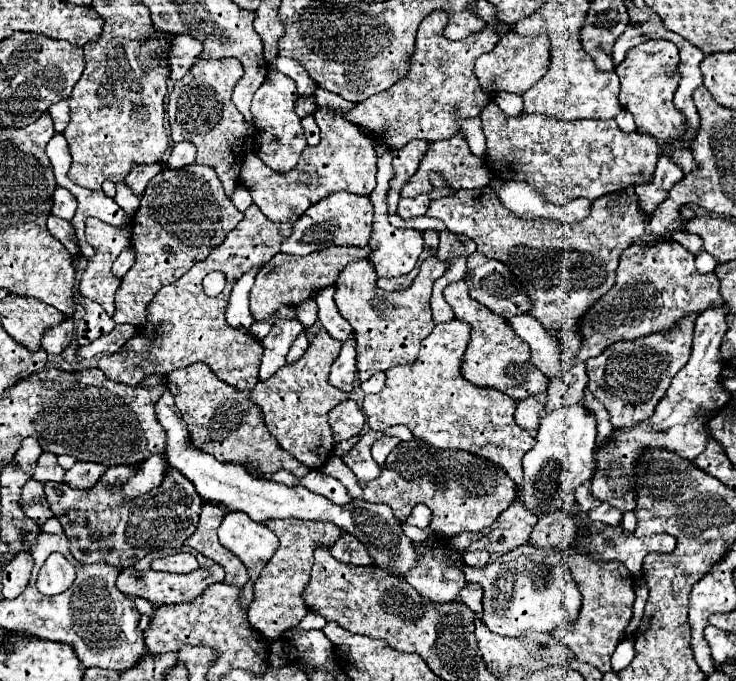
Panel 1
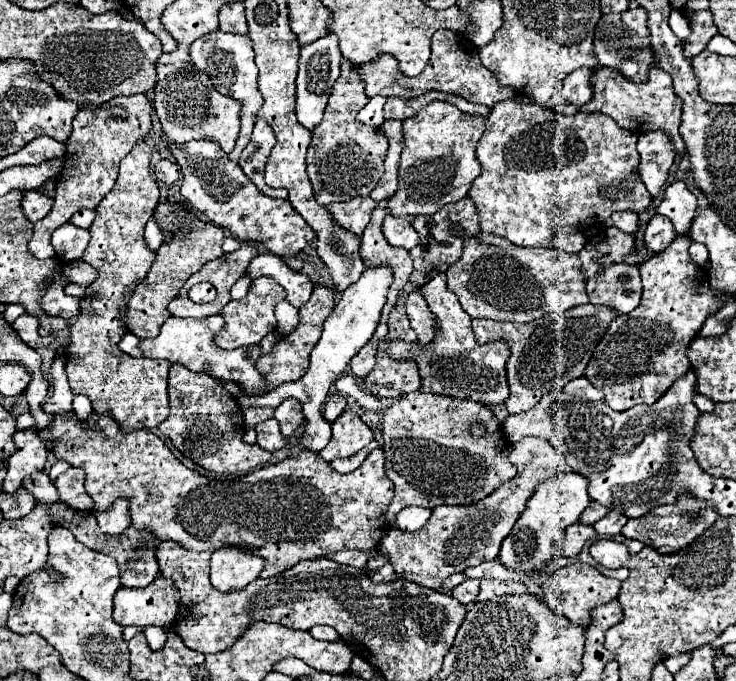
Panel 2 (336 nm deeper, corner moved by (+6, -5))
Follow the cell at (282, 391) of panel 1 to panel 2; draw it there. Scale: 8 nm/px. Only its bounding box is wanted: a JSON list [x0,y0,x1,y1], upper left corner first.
[274,398,304,440]

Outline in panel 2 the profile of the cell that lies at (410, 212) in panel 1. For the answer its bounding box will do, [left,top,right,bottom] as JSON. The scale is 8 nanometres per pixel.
[382,214,420,250]

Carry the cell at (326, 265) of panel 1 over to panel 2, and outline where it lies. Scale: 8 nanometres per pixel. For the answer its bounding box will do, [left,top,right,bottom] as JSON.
[216,276,284,350]

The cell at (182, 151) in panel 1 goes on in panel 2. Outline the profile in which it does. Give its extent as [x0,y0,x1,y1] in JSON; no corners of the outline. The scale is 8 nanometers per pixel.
[154,160,180,184]

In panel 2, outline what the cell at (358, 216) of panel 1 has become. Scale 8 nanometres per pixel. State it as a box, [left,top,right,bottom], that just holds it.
[328,196,376,236]

